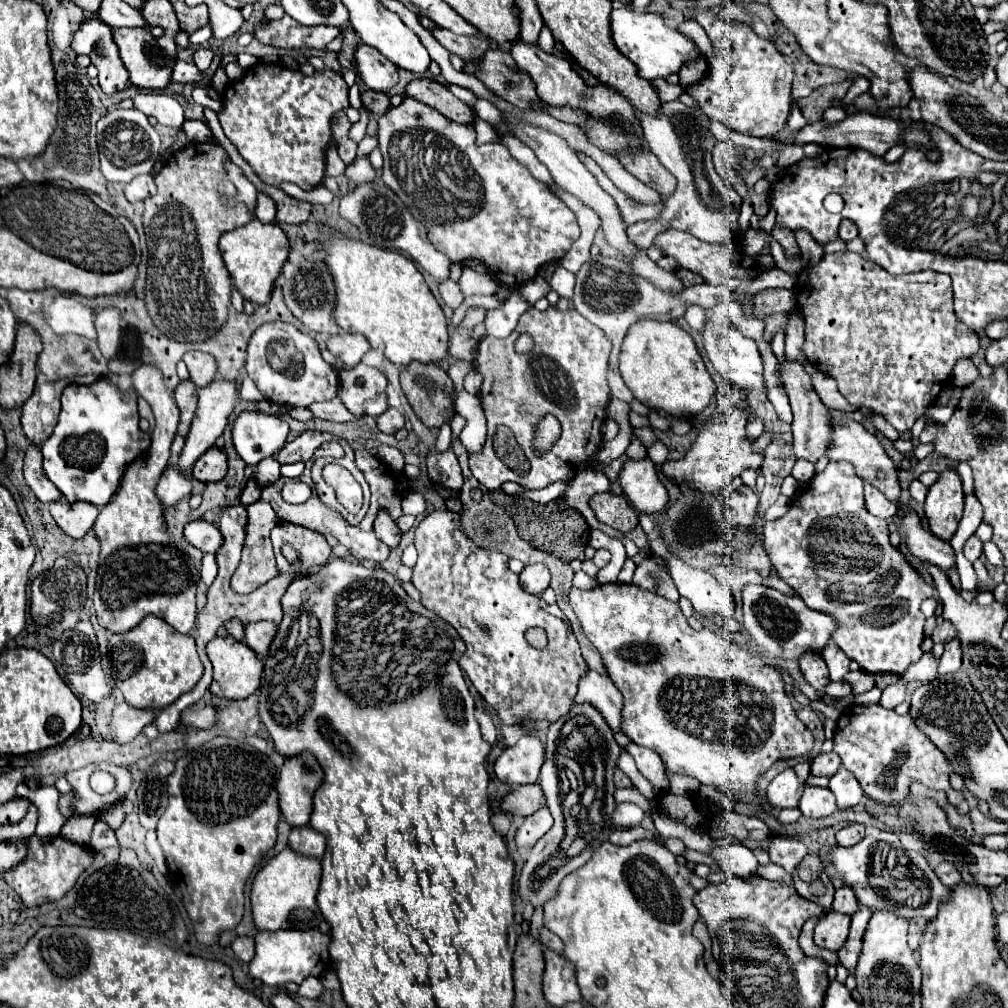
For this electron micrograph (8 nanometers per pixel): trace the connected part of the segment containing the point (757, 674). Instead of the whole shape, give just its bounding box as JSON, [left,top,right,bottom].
[570,583,814,813]

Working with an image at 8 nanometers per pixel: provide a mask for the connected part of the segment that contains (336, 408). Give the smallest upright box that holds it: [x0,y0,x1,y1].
[308,397,360,421]

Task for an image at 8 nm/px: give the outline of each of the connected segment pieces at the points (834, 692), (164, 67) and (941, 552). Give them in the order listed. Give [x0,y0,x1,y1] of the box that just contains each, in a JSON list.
[[824,681,852,697],[114,29,176,89],[902,511,956,575]]

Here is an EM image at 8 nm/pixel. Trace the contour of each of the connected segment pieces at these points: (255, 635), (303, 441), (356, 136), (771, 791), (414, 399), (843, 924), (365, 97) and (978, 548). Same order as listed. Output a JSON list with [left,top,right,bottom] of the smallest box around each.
[[246,621,278,659],[276,431,330,465],[349,109,368,143],[766,767,804,809],[400,361,454,429],[814,911,850,951],[362,89,390,117],[964,535,982,561]]

